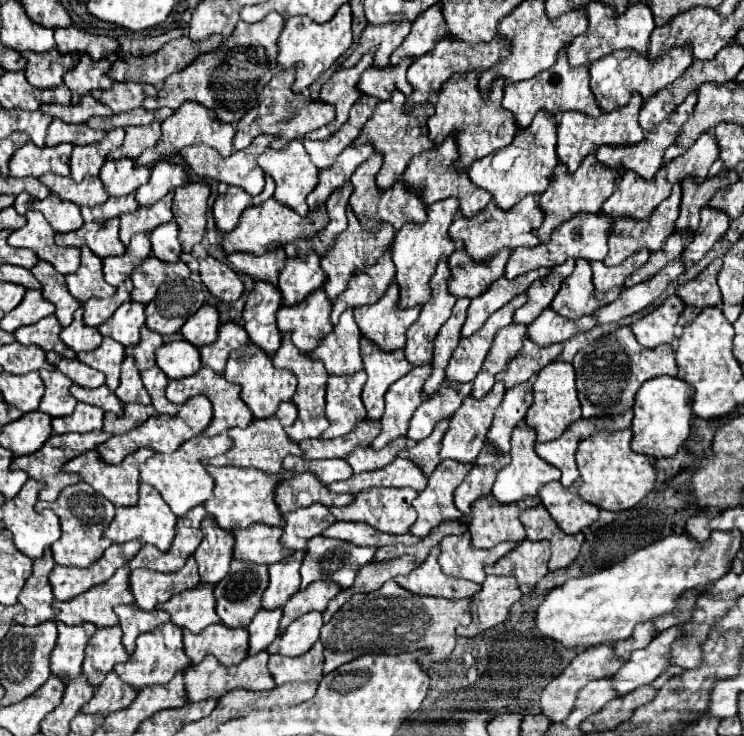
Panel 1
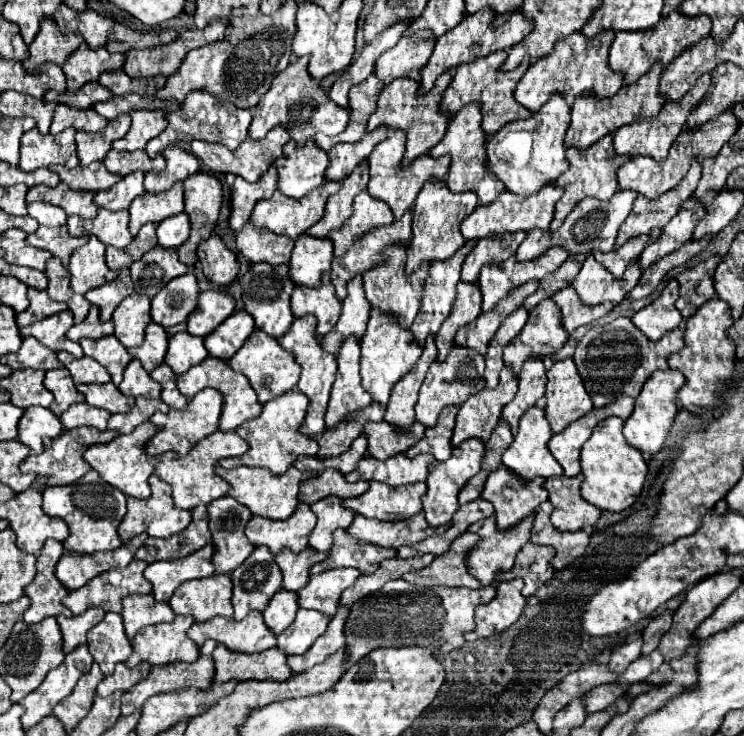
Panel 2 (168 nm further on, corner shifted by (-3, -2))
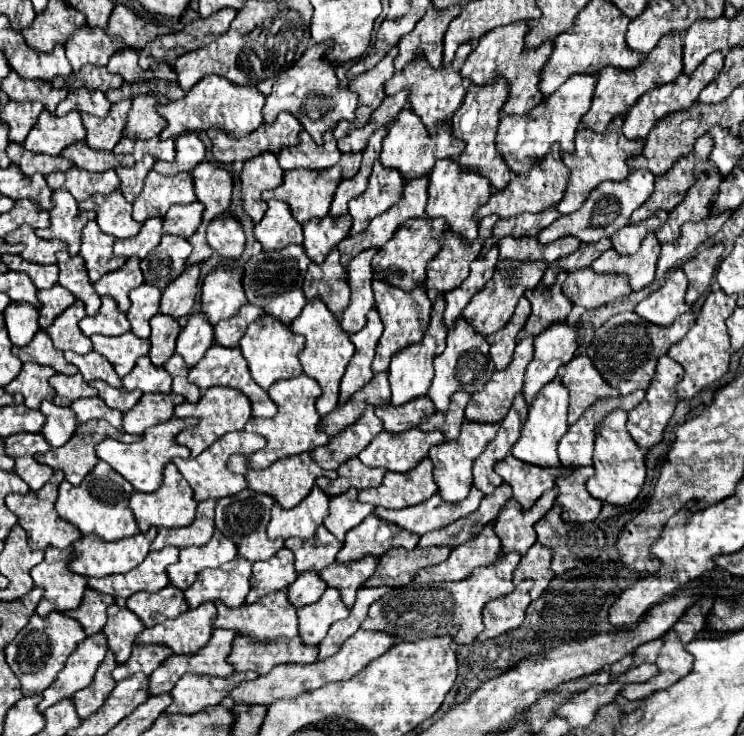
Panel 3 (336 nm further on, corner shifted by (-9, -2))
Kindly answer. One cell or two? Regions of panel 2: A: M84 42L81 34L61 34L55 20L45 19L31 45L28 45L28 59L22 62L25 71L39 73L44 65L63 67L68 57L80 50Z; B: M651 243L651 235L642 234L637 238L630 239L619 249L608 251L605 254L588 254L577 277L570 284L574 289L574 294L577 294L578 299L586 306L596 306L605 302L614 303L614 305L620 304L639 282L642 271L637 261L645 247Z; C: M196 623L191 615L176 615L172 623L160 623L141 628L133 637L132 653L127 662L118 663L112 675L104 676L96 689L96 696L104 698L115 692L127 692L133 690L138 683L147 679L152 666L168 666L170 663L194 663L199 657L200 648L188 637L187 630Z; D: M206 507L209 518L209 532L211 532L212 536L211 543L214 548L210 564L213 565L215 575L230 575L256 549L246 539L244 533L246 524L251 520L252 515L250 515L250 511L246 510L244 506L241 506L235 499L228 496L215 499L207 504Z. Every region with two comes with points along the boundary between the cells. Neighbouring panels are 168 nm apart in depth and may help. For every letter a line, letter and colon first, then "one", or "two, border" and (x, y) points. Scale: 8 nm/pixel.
A: one
B: two, border (593, 253), (592, 256), (616, 279), (620, 278), (624, 271), (636, 261)
C: two, border (125, 662), (131, 668), (144, 661), (151, 666)
D: one

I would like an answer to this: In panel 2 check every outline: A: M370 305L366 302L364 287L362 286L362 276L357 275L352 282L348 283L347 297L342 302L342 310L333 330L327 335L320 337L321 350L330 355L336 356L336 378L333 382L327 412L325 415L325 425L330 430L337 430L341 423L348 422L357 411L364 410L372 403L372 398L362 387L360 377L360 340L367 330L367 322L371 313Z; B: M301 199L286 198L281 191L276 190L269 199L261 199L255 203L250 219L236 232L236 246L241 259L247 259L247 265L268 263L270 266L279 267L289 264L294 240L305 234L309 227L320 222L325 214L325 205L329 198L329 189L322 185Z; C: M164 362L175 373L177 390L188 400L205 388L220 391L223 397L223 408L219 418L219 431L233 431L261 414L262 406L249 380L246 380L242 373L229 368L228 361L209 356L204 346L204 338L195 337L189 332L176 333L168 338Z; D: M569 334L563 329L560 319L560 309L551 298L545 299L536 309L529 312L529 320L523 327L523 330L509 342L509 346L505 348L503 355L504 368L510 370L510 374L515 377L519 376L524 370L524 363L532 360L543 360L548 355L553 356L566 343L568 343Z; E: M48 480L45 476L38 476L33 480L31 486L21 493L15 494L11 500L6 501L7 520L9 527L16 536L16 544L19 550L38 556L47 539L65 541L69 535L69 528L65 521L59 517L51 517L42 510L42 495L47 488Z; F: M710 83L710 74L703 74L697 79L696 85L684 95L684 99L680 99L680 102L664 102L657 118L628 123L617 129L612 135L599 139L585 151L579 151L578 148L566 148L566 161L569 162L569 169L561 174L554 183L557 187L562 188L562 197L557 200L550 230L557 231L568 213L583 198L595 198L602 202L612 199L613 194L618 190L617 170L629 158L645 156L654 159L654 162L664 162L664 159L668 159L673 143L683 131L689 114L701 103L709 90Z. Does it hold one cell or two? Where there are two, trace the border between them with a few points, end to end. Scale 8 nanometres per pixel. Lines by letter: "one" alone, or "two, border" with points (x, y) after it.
A: two, border (360, 339), (353, 336), (348, 337), (342, 343), (336, 355)
B: two, border (248, 222), (257, 229), (268, 229), (277, 234), (285, 234), (293, 240)
C: two, border (208, 356), (186, 372), (176, 376)
D: one
E: one
F: two, border (612, 135), (614, 150), (618, 154), (626, 154), (629, 157)

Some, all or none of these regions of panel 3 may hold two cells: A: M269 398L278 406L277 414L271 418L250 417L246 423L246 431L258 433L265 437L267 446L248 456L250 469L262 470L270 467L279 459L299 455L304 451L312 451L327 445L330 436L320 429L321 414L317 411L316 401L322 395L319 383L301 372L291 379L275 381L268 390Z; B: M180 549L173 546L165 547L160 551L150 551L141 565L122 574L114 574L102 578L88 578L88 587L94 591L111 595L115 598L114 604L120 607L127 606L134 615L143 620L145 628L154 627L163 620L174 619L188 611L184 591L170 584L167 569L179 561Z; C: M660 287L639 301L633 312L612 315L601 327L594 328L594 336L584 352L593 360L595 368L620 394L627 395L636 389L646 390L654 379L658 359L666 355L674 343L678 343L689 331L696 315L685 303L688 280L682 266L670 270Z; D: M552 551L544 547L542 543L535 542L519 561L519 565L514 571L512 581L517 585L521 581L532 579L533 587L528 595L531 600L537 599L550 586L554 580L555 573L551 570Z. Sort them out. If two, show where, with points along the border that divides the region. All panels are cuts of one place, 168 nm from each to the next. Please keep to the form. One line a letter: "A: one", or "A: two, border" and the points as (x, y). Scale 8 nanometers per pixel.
A: one
B: two, border (169, 584), (154, 592), (133, 592), (126, 599), (126, 605)
C: two, border (690, 310), (679, 314), (667, 326), (648, 321), (633, 312)
D: one

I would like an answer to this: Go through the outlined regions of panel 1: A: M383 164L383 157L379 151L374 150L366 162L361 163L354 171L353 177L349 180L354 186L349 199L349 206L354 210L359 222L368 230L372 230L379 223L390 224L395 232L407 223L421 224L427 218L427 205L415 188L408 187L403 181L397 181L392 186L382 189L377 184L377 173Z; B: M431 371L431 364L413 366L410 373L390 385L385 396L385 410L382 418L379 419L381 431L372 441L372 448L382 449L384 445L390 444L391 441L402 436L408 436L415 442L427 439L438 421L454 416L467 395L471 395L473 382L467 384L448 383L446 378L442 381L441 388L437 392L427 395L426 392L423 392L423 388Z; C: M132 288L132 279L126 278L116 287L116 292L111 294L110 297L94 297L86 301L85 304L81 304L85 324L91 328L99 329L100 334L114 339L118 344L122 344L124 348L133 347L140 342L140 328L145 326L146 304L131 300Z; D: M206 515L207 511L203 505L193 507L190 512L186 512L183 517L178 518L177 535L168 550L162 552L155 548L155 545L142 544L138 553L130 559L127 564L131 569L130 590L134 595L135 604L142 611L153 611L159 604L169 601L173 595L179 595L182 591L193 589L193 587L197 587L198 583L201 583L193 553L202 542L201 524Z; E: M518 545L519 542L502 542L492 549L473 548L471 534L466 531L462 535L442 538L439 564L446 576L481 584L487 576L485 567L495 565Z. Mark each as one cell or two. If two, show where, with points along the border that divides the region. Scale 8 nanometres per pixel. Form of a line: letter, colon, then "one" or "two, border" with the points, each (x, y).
A: one
B: two, border (423, 392), (421, 402), (413, 411), (409, 420), (407, 435)
C: two, border (130, 300), (126, 300), (103, 323), (96, 327)
D: two, border (192, 556), (180, 568), (172, 571), (152, 571), (144, 567), (131, 570)
E: one

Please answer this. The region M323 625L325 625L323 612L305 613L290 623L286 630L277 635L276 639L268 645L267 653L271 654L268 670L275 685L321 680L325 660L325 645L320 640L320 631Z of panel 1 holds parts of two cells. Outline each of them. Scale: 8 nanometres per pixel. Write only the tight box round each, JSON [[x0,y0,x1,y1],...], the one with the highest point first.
[[267,612,325,657],[268,640,325,685]]

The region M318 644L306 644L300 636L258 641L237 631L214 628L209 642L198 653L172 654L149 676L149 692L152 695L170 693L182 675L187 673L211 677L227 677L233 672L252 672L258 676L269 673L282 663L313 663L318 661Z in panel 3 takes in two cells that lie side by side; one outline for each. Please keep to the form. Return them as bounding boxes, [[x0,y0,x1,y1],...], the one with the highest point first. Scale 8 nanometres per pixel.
[[149,628,238,695],[228,634,318,676]]

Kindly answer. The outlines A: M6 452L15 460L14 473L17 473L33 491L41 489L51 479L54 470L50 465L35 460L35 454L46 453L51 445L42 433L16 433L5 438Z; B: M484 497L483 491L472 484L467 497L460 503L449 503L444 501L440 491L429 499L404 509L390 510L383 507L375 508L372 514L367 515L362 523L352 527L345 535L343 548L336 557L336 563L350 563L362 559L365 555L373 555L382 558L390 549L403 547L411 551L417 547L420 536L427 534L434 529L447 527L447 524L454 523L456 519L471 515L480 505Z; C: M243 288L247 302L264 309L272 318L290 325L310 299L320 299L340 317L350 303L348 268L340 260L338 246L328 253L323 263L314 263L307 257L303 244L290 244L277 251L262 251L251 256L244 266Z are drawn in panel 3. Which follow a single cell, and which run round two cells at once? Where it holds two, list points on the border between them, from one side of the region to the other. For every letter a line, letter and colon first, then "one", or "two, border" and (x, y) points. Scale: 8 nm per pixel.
A: one
B: two, border (372, 514), (377, 514), (398, 526), (415, 532), (419, 536)
C: two, border (311, 261), (307, 266), (301, 287), (303, 294), (308, 299)

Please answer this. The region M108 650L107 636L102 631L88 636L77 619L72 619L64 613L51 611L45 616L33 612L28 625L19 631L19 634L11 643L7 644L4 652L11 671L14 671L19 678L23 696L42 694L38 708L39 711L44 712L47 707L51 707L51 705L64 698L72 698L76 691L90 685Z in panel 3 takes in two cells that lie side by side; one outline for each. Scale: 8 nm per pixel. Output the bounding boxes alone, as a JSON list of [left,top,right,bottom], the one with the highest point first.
[[4,611,87,696],[39,631,108,712]]

